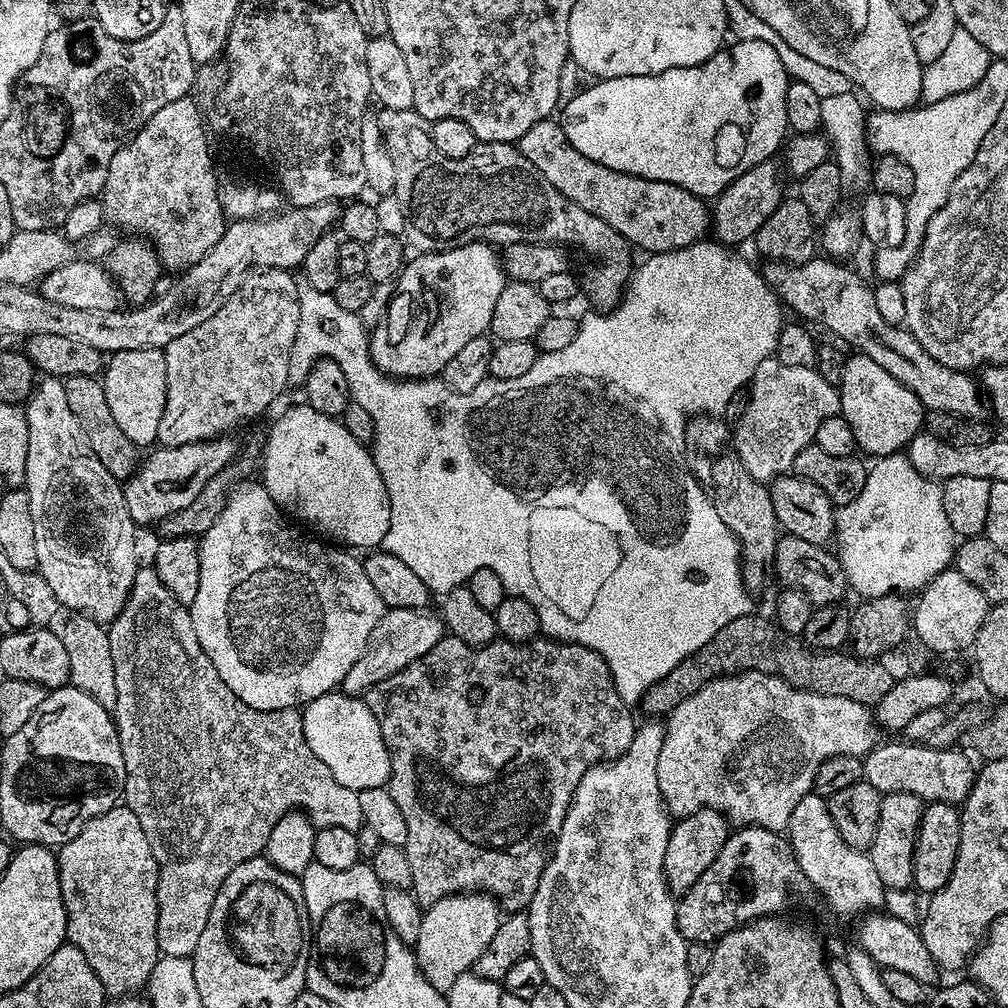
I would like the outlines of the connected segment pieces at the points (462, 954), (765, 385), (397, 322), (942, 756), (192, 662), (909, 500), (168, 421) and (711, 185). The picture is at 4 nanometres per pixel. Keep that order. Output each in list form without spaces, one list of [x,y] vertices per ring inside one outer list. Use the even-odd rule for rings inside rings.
[[[455,892],[453,896],[434,902],[434,906],[424,909],[422,930],[418,930],[418,942],[414,946],[416,961],[430,986],[434,990],[448,993],[450,986],[458,979],[458,974],[466,974],[475,969],[478,958],[494,934],[502,919],[502,909],[484,892]]]
[[[775,358],[763,360],[754,370],[747,392],[748,405],[736,428],[734,424],[734,451],[750,478],[761,482],[791,473],[794,458],[813,444],[818,426],[826,418],[840,415],[838,388],[826,382],[816,368],[786,366]]]
[[[467,244],[445,252],[426,252],[405,263],[394,284],[392,301],[383,324],[371,329],[368,345],[372,365],[386,376],[406,380],[436,378],[443,373],[446,362],[470,342],[470,338],[485,335],[490,329],[494,302],[502,294],[506,277],[497,249],[490,244]]]
[[[920,742],[904,744],[877,743],[876,747],[863,757],[864,779],[880,793],[905,792],[933,804],[963,805],[972,789],[974,767],[963,756],[951,748],[933,748]]]
[[[137,567],[134,574],[134,586],[126,598],[124,608],[107,625],[110,638],[110,654],[114,657],[114,686],[118,689],[118,702],[111,708],[112,719],[116,721],[118,742],[122,746],[122,762],[126,762],[126,782],[124,783],[123,803],[134,814],[138,814],[138,822],[142,822],[142,834],[146,834],[146,842],[150,842],[150,850],[160,867],[158,874],[158,946],[165,956],[191,957],[194,946],[206,930],[206,922],[210,919],[210,906],[214,906],[214,898],[218,898],[218,890],[222,882],[226,882],[226,874],[234,870],[242,862],[261,855],[267,849],[270,830],[278,826],[278,822],[287,812],[303,810],[317,829],[326,826],[342,826],[342,830],[357,833],[361,828],[360,811],[358,810],[358,792],[342,786],[326,770],[326,765],[318,762],[314,750],[304,741],[304,721],[301,713],[295,708],[286,710],[254,710],[246,706],[218,678],[218,670],[214,670],[214,662],[206,658],[206,650],[198,642],[198,634],[194,634],[194,622],[189,605],[178,602],[166,586],[162,586],[162,578],[158,578],[155,567]]]
[[[897,454],[879,457],[868,469],[862,494],[858,494],[854,502],[839,505],[835,544],[835,551],[848,576],[851,591],[857,592],[860,598],[871,598],[919,593],[929,580],[953,563],[958,537],[950,526],[950,518],[946,518],[946,509],[942,507],[941,485],[918,474],[918,470],[914,470],[914,466],[908,461],[907,455]]]
[[[270,268],[267,270],[256,270],[249,275],[248,279],[238,291],[202,326],[194,326],[194,330],[186,330],[182,338],[174,338],[163,348],[163,354],[166,358],[166,410],[162,410],[162,422],[158,426],[158,441],[165,448],[174,446],[186,446],[190,442],[202,442],[203,440],[212,440],[215,436],[222,436],[231,433],[232,428],[239,424],[244,424],[247,420],[252,420],[260,412],[264,400],[276,400],[283,394],[284,388],[289,387],[288,375],[290,374],[290,346],[294,346],[294,338],[298,334],[298,280],[294,278],[291,271],[283,268]]]
[[[736,40],[733,45],[733,48],[731,46],[721,48],[706,63],[698,66],[675,68],[674,70],[659,72],[653,76],[623,76],[622,78],[610,78],[609,80],[597,79],[592,82],[589,88],[581,87],[575,98],[562,109],[562,116],[564,116],[562,127],[566,138],[570,138],[574,150],[586,154],[586,158],[590,158],[602,166],[610,166],[610,170],[618,170],[619,172],[634,174],[651,180],[670,182],[674,186],[682,186],[682,190],[690,190],[690,194],[701,198],[719,196],[722,190],[726,190],[726,186],[730,186],[730,182],[734,182],[734,178],[746,174],[746,170],[758,166],[758,162],[773,159],[781,151],[782,145],[790,132],[788,119],[786,118],[786,90],[790,83],[790,77],[786,67],[782,64],[782,58],[779,57],[778,50],[769,42],[764,41]]]

